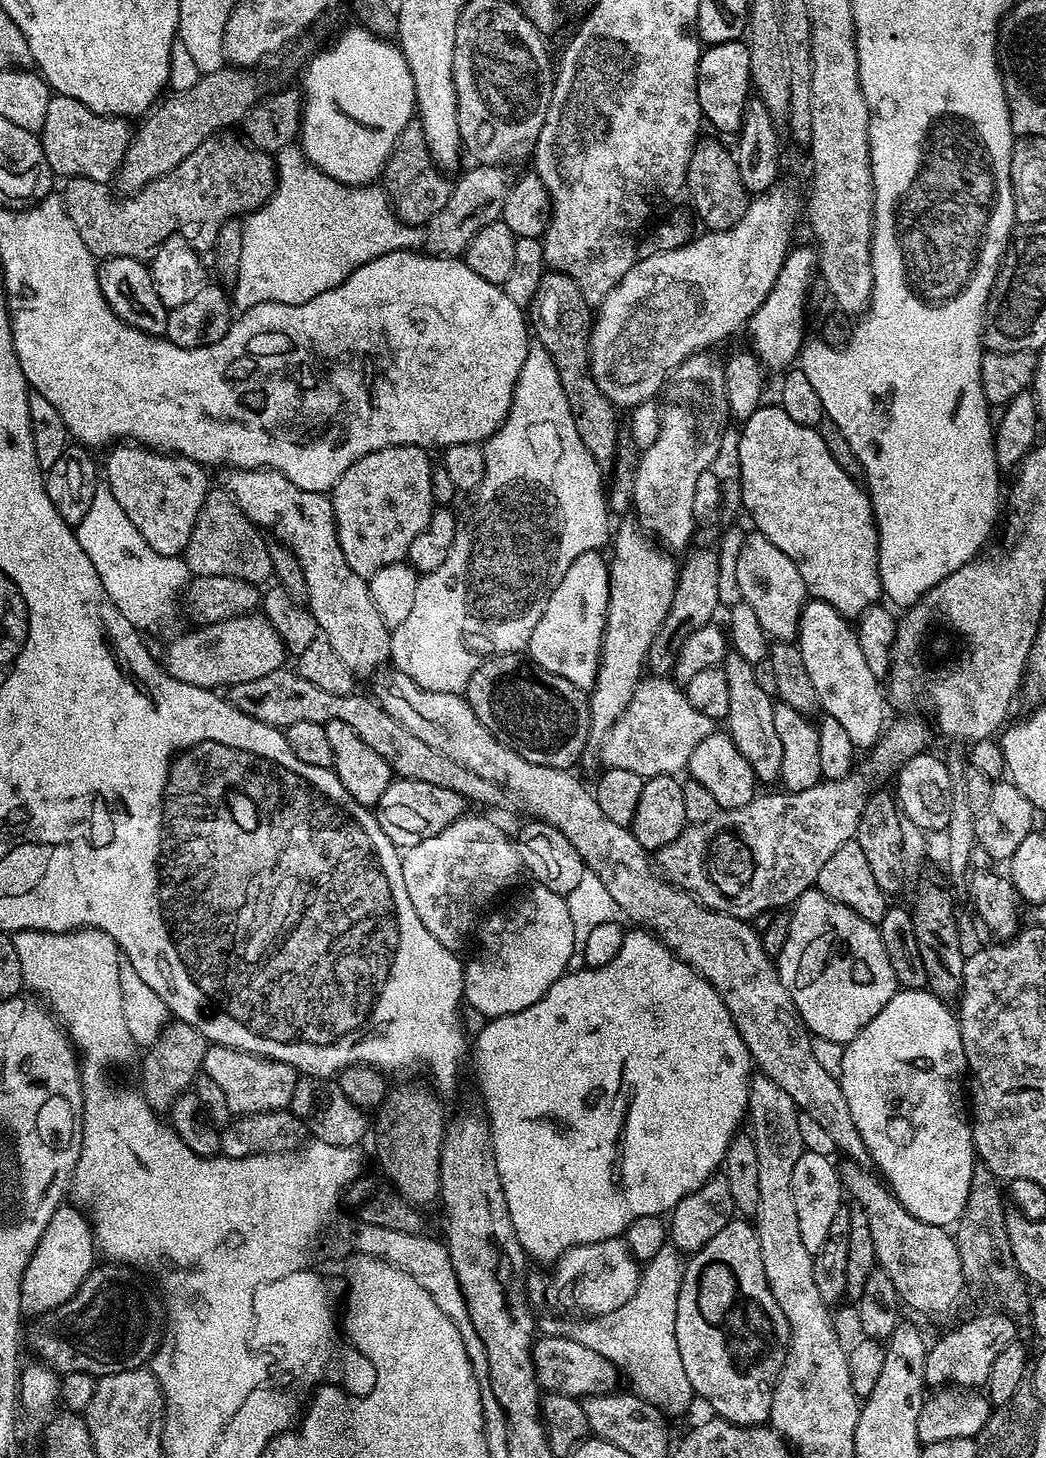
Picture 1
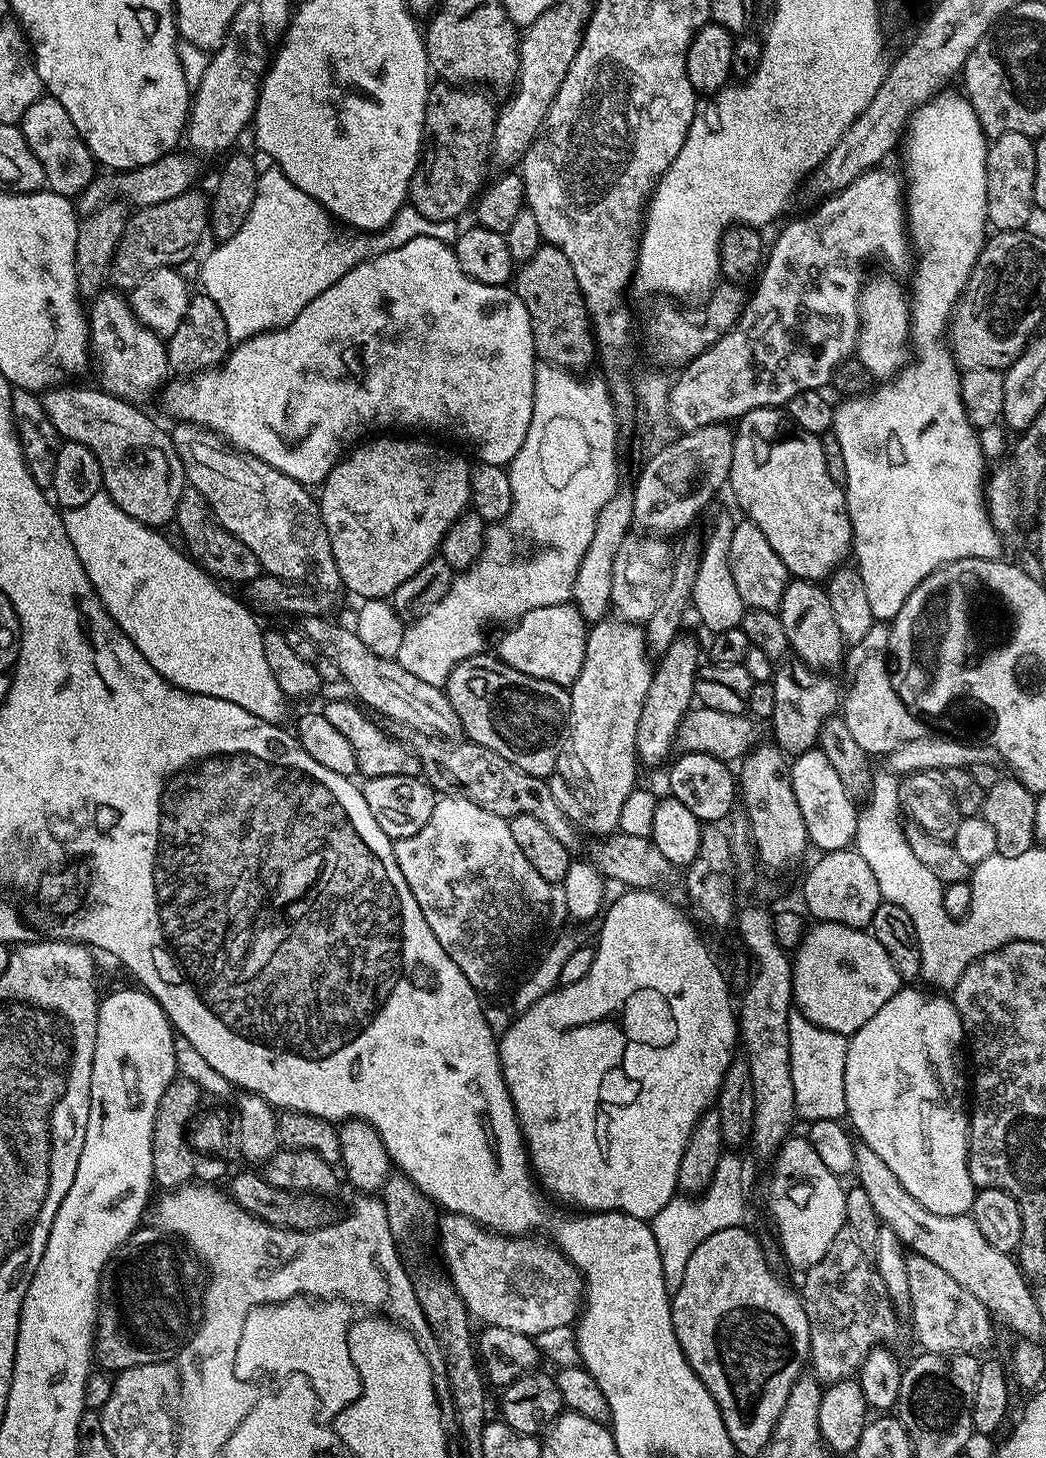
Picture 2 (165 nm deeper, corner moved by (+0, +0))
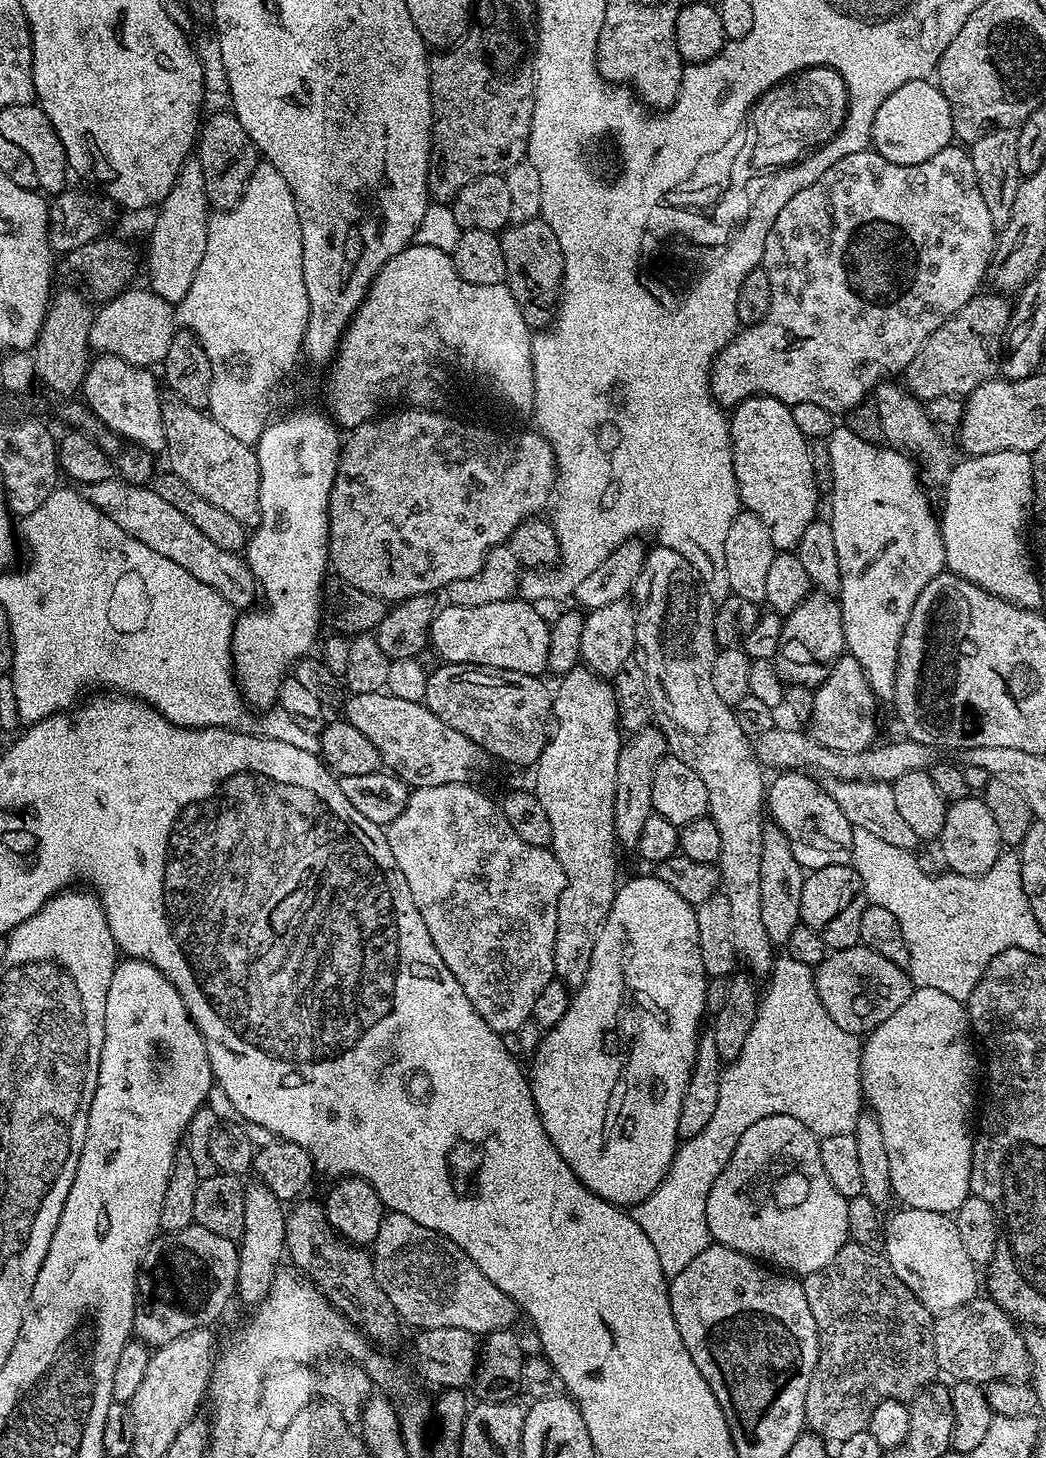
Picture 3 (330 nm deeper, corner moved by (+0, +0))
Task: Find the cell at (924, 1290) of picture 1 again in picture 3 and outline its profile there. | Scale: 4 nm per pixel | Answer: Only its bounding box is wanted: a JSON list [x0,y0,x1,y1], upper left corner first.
[932,1298,1030,1386]

